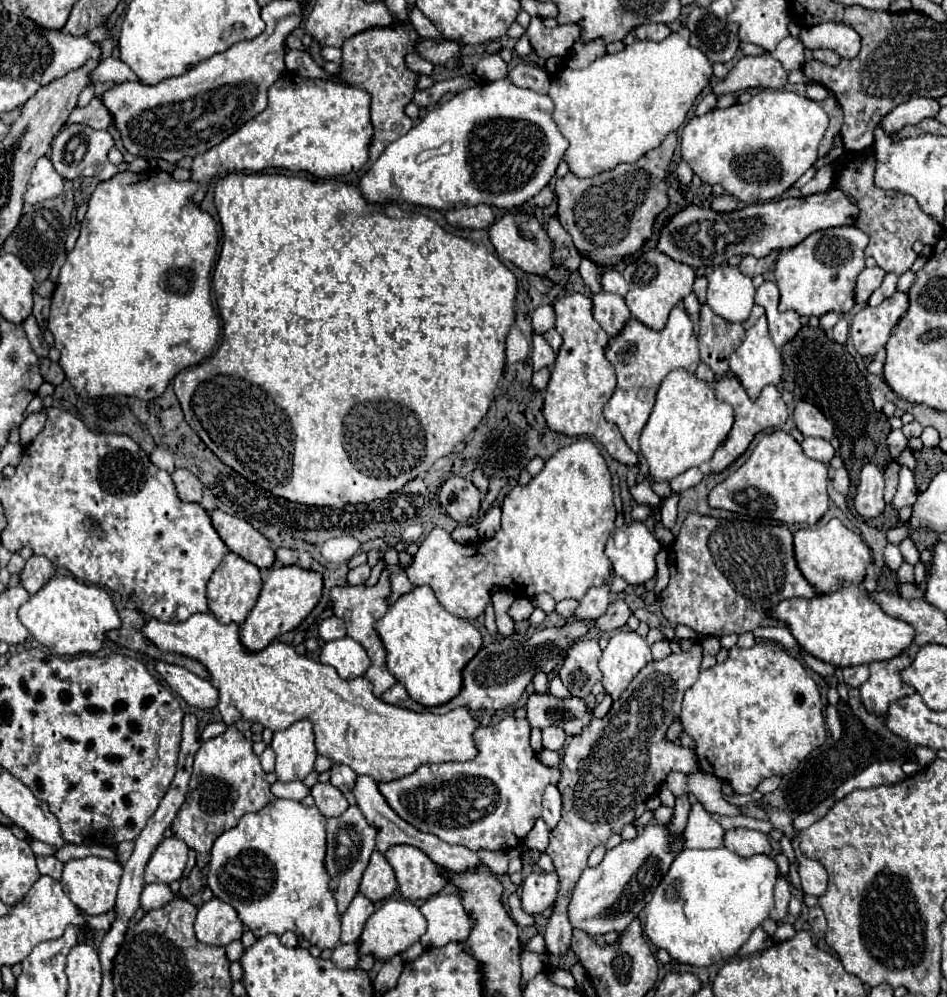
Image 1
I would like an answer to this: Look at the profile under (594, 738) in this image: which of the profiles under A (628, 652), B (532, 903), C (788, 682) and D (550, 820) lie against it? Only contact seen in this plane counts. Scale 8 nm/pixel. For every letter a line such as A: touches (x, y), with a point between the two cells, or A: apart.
A: touches (633, 678)
B: touches (557, 890)
C: touches (685, 692)
D: touches (561, 809)

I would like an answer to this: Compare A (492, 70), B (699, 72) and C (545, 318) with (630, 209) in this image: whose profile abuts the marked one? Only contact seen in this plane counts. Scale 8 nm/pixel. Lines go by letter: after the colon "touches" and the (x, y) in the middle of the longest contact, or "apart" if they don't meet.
A: apart
B: touches (623, 162)
C: apart

